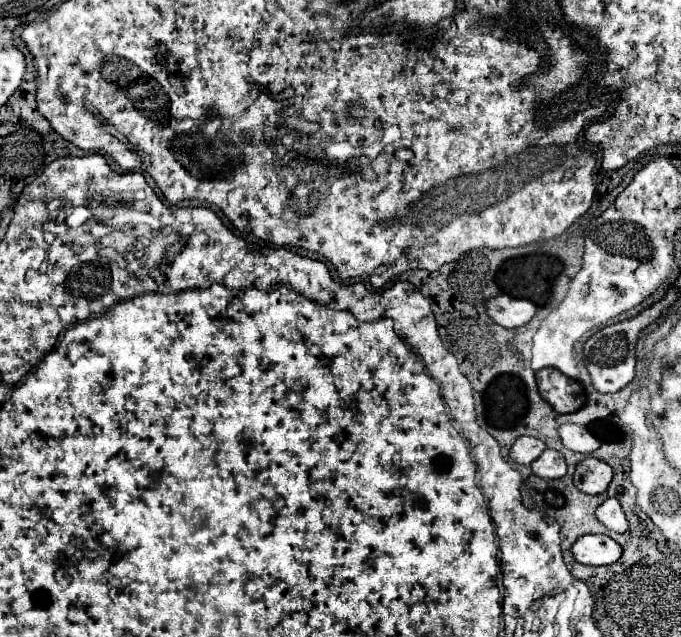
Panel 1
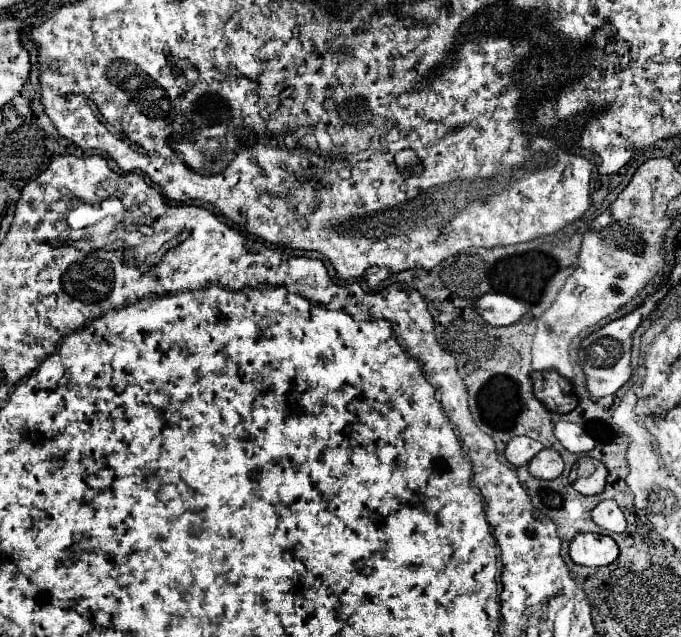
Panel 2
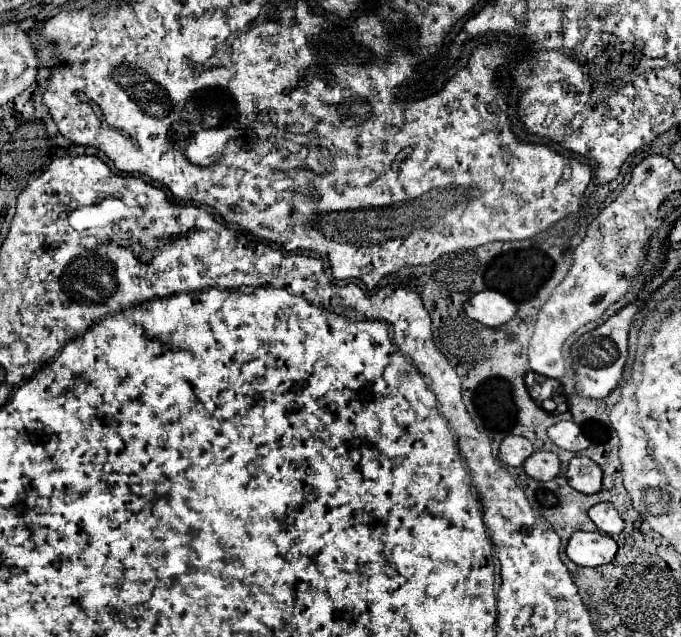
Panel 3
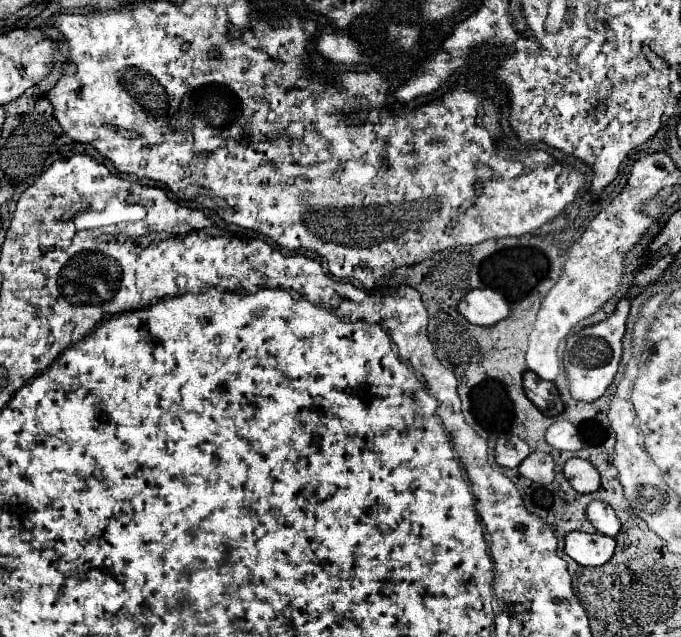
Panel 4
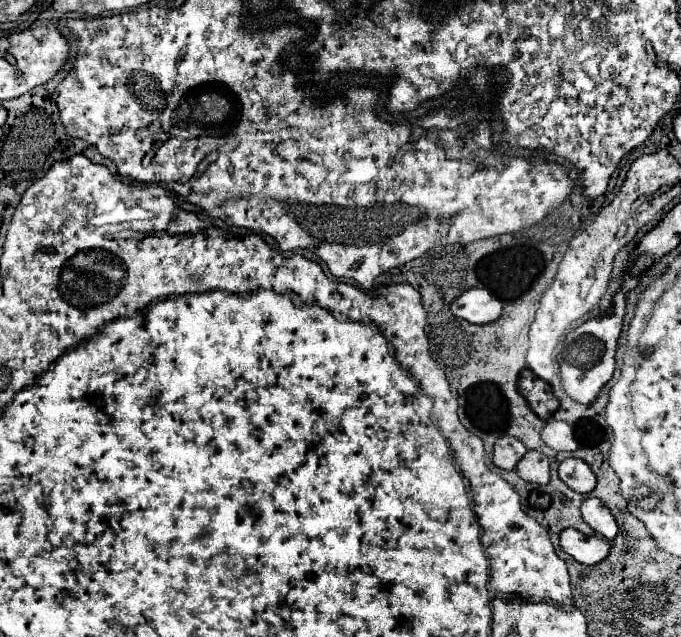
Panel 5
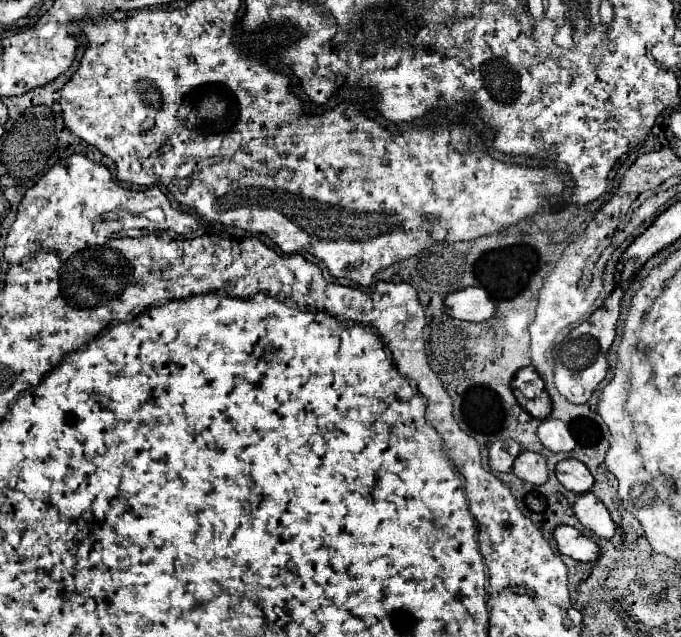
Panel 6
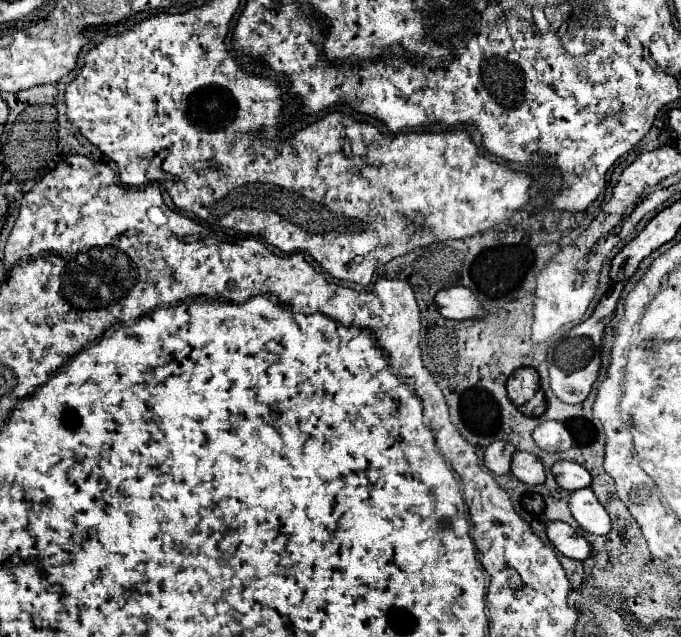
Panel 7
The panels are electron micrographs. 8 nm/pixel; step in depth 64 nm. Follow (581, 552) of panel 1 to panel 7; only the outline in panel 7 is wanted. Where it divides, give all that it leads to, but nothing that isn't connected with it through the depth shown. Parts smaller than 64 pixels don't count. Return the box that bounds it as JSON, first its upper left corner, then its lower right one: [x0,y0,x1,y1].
[546,522,592,560]

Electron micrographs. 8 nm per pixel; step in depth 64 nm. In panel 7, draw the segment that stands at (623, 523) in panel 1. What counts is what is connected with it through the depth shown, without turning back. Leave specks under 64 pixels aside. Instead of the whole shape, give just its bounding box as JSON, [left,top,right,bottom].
[570,488,612,536]

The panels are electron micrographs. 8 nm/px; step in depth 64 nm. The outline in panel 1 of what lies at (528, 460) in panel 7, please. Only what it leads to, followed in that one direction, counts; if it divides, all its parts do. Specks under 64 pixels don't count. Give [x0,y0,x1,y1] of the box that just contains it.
[532,448,566,480]

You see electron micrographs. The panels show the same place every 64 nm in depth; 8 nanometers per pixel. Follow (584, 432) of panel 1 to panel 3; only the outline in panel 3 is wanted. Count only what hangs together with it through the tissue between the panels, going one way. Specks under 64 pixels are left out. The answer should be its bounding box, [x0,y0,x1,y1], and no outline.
[548,422,592,452]

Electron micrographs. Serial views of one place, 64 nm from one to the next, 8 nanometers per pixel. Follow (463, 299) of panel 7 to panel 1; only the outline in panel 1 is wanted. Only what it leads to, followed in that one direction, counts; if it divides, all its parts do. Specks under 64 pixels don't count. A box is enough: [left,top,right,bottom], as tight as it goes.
[486,294,536,328]

